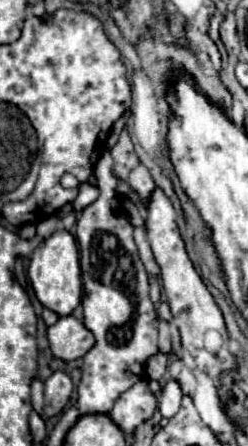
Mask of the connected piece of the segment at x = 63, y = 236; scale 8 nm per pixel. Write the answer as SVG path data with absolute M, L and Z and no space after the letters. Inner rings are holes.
M58 231L52 237L48 237L30 257L28 265L28 279L32 283L32 289L38 297L38 301L58 313L60 317L70 315L82 299L82 281L80 281L80 261L78 261L78 247L74 237L68 231Z

